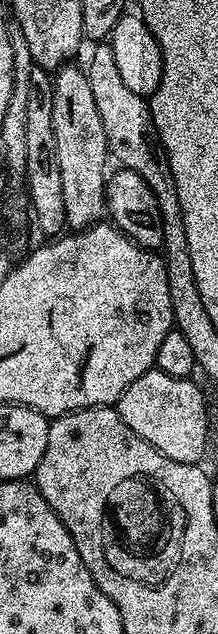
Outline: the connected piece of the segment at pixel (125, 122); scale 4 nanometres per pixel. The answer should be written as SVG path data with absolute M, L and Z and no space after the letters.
M101 42L93 52L93 61L87 67L90 86L94 90L95 102L98 103L99 114L107 122L108 139L115 142L118 140L125 148L130 148L139 155L154 156L155 166L160 172L169 176L169 162L165 159L165 149L161 147L161 135L157 133L155 113L150 101L142 93L137 92L125 80L119 72L119 66L115 64L115 54L108 43Z

